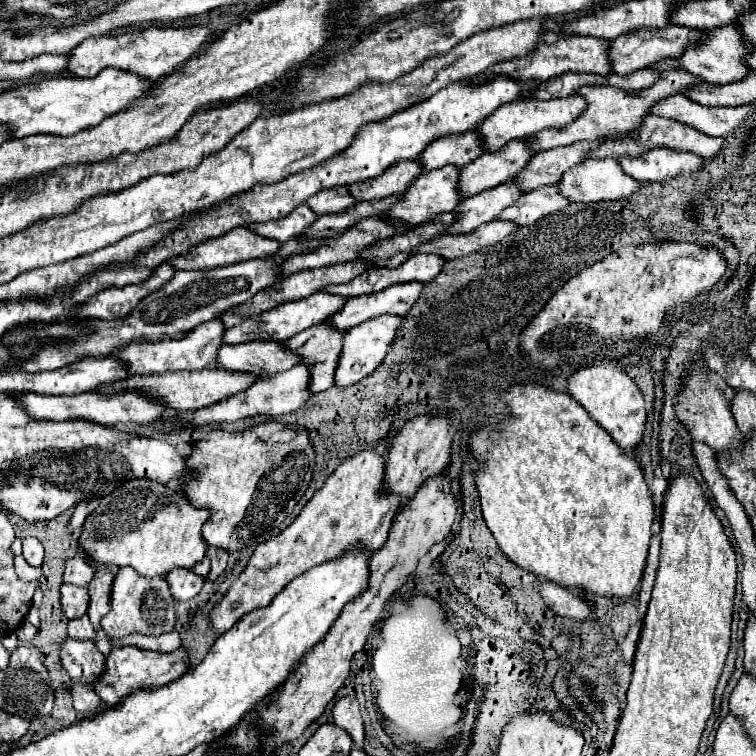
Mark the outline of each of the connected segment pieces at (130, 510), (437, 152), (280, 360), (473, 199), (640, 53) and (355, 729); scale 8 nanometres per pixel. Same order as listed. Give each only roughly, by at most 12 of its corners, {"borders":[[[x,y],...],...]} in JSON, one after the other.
{"borders":[[[130,480],[78,542],[144,576],[194,568],[210,512],[176,482]],[[478,134],[436,138],[418,162],[424,170],[466,166],[478,158]],[[278,342],[222,346],[216,364],[228,372],[274,376],[298,358]],[[514,182],[462,200],[442,234],[492,222],[522,196]],[[676,24],[610,40],[614,74],[680,56],[704,32]],[[340,698],[332,708],[334,724],[362,748],[364,724],[358,700]]]}

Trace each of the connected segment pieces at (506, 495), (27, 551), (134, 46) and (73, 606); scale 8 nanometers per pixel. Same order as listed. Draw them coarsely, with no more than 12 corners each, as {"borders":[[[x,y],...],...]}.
{"borders":[[[608,364],[500,392],[468,448],[520,568],[630,598],[654,502]],[[24,538],[24,560],[40,566],[44,548],[36,538]],[[156,28],[82,40],[60,76],[118,68],[156,82],[210,30]],[[62,584],[60,604],[66,620],[88,610],[88,590]]]}

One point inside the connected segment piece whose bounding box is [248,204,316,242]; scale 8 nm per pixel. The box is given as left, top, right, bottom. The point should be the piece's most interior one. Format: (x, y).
(298, 220)

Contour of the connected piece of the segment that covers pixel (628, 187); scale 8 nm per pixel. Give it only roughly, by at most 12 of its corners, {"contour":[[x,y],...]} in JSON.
{"contour":[[588,158],[556,188],[570,202],[630,198],[640,188],[614,158]]}

